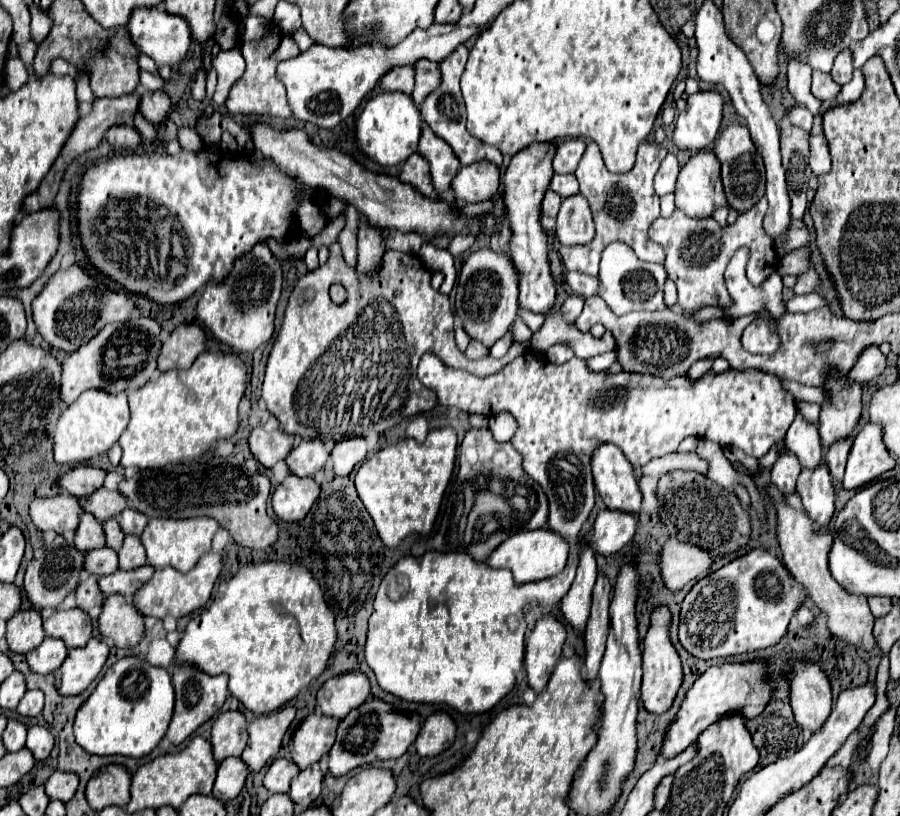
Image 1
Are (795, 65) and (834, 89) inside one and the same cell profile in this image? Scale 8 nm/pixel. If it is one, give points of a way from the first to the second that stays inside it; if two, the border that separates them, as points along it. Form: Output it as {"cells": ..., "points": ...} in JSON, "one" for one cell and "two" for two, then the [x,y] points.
{"cells":"two","points":[[813,71],[813,74],[811,75],[811,91],[812,94],[816,96],[816,98],[820,98],[820,100],[823,101]]}

